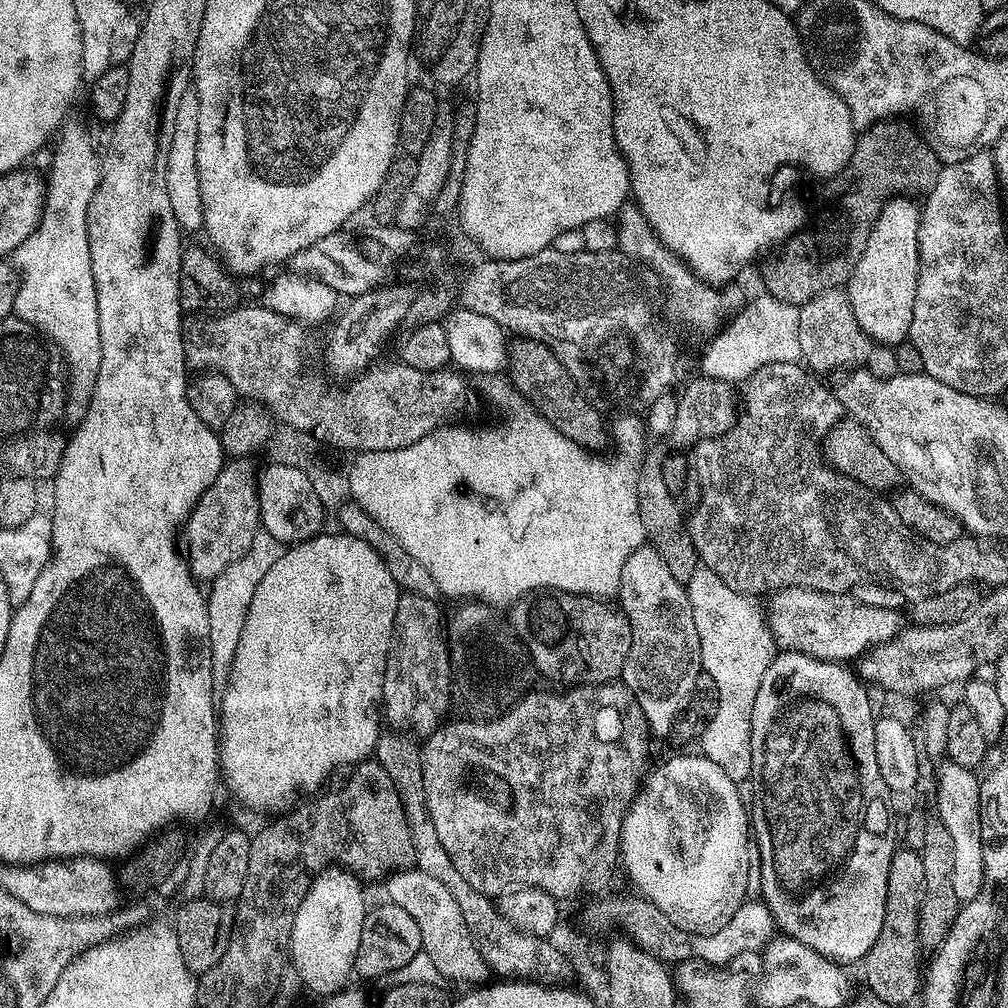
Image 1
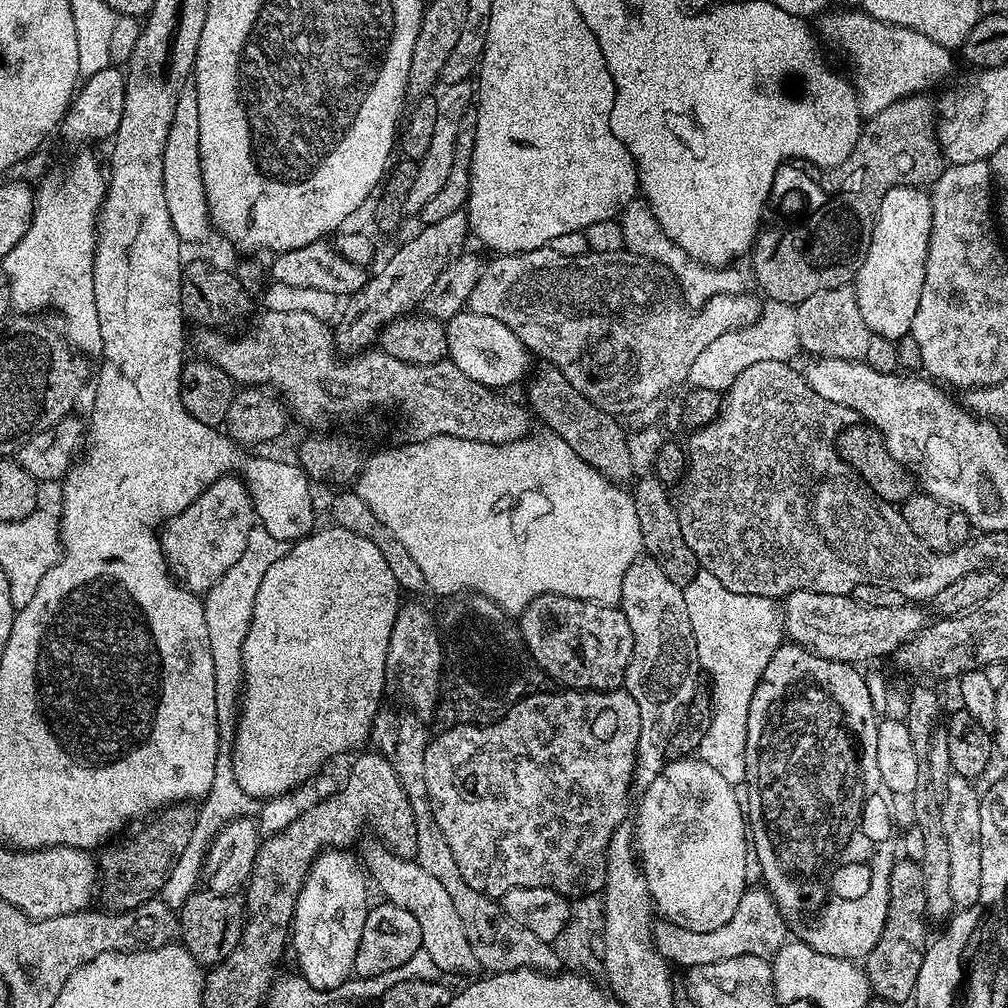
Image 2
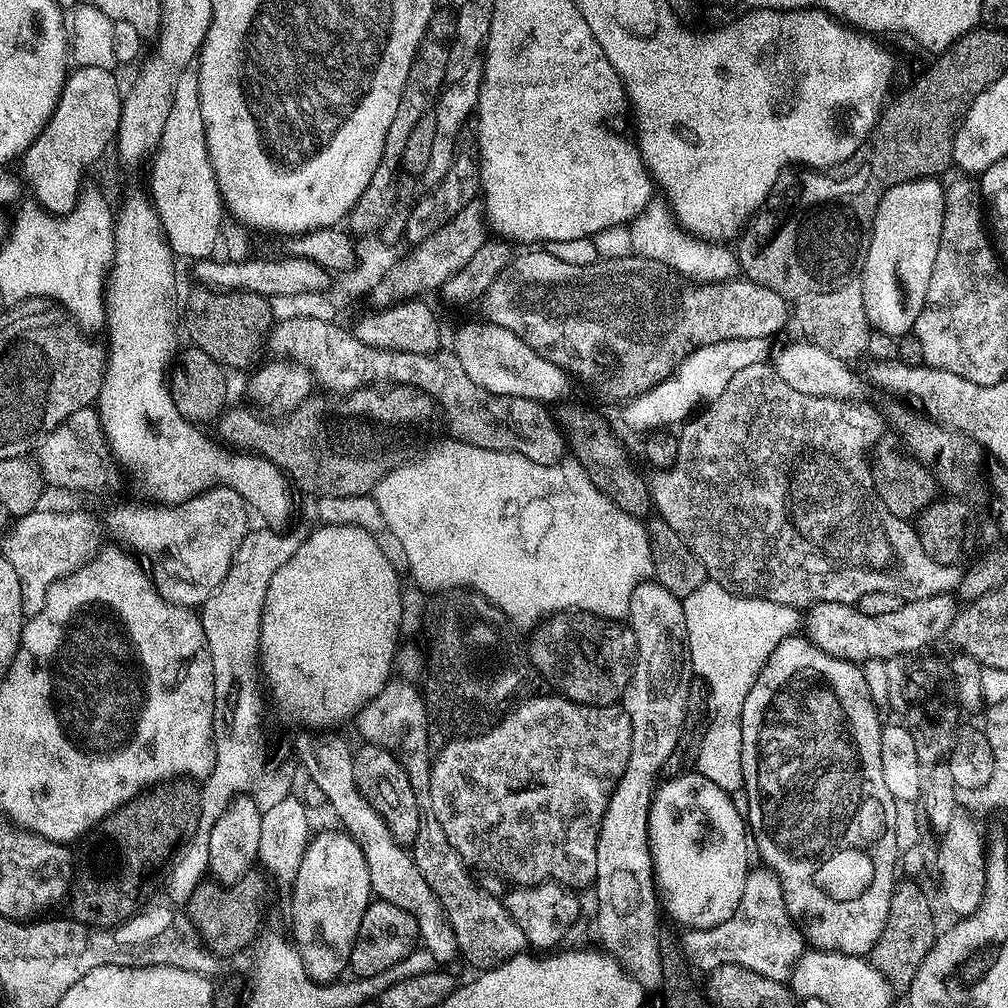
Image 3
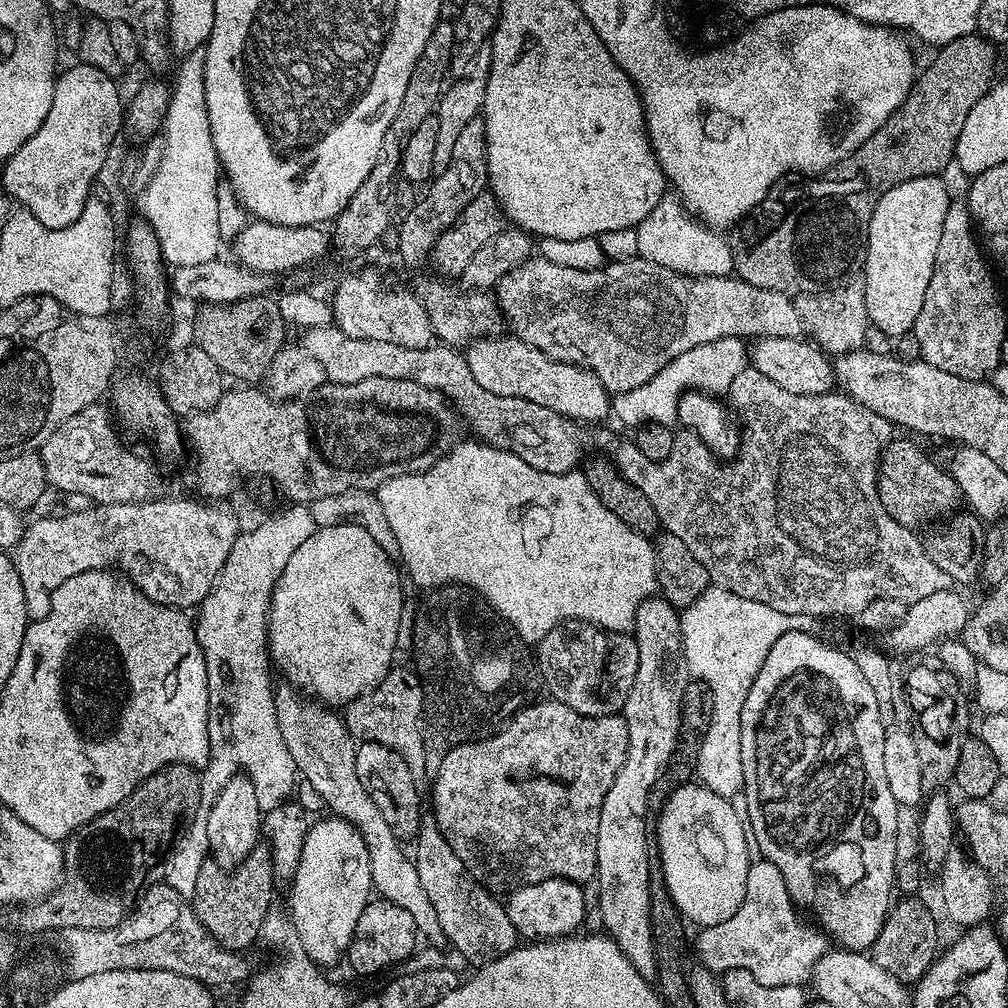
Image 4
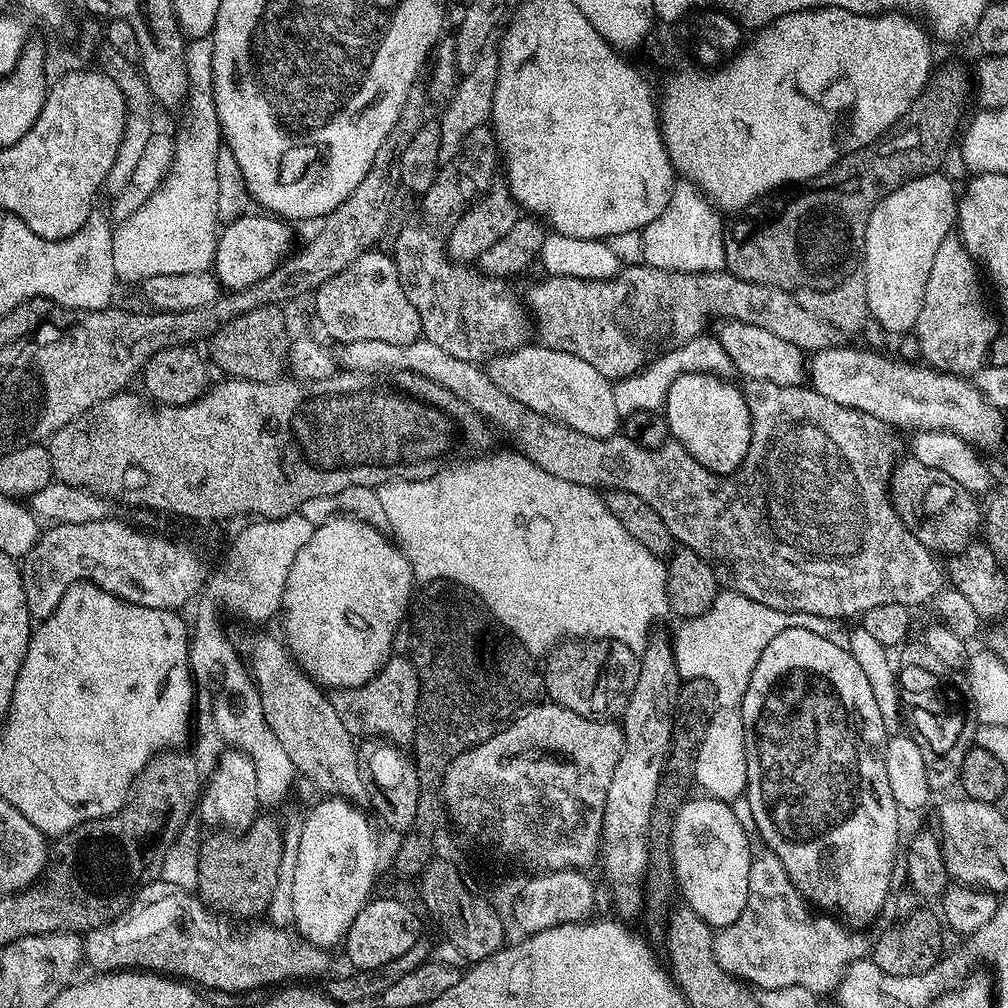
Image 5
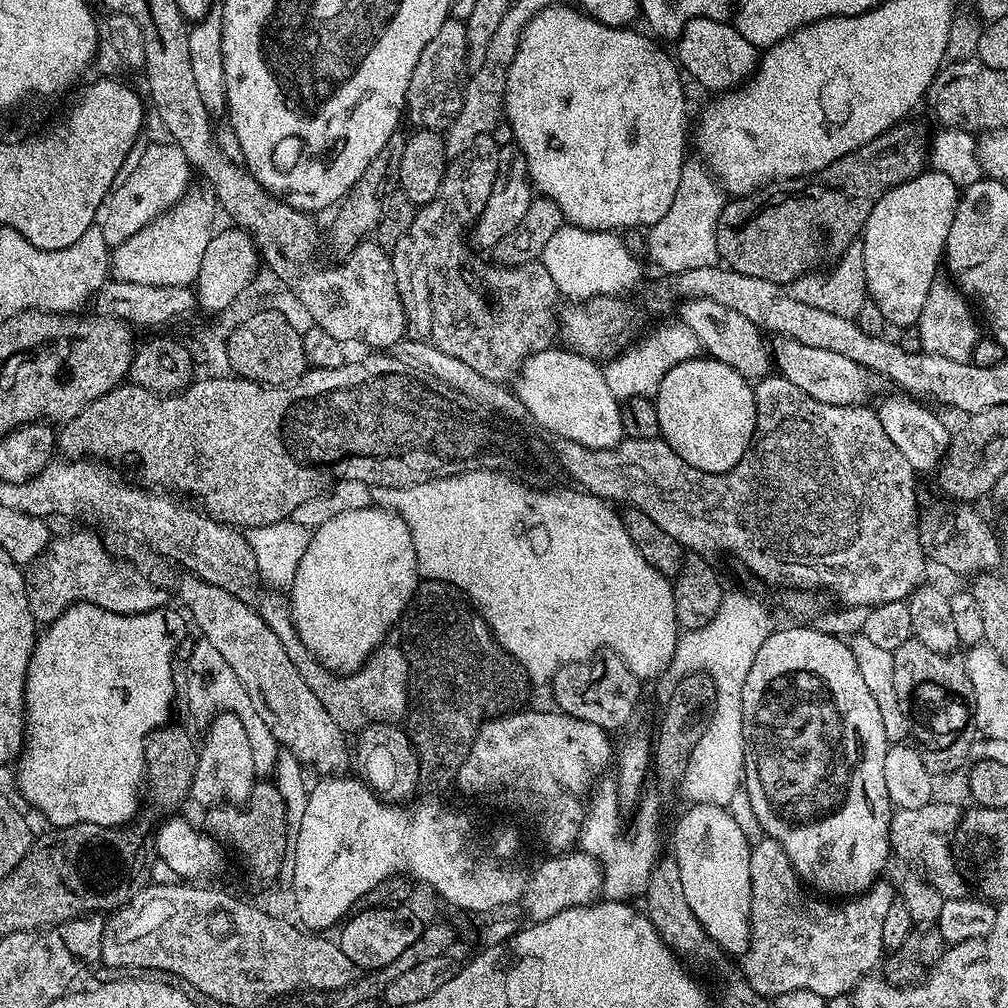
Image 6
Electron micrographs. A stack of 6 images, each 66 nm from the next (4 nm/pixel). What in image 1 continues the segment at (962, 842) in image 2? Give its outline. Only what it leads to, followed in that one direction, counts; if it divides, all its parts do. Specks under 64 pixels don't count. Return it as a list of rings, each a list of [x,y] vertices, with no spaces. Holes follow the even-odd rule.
[[[949,760],[943,761],[939,766],[944,772],[937,772],[937,804],[940,818],[954,841],[954,891],[960,901],[967,902],[981,892],[984,881],[980,778],[973,769]]]

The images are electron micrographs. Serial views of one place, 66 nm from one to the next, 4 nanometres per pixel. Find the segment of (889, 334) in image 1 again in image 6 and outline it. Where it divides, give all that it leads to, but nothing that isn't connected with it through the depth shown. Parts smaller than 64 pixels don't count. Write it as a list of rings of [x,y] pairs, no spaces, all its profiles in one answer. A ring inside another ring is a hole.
[[[925,170],[921,172],[920,175],[915,176],[914,179],[907,180],[898,186],[894,186],[876,203],[874,210],[870,210],[870,218],[864,224],[864,231],[862,233],[864,269],[866,270],[866,282],[868,283],[868,296],[878,306],[878,310],[882,310],[882,318],[886,318],[893,329],[911,328],[915,325],[916,321],[919,320],[922,314],[922,306],[926,306],[926,294],[930,294],[930,286],[935,283],[938,278],[936,267],[941,267],[944,247],[946,246],[946,238],[950,234],[950,226],[954,222],[954,214],[956,213],[956,207],[959,201],[960,192],[956,184],[950,182],[950,178],[946,178],[946,174]]]

